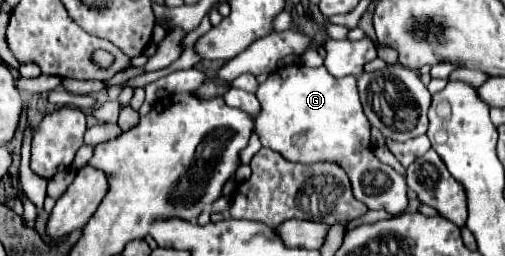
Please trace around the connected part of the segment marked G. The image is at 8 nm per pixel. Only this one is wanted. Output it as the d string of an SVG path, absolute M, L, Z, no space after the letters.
M291 64L291 66L281 66L273 70L269 78L263 84L259 84L255 96L261 104L261 110L255 116L255 134L259 136L265 148L279 152L289 162L301 162L301 164L335 162L347 172L351 186L353 186L353 196L359 202L363 202L369 210L385 210L393 216L399 212L405 212L407 208L405 176L397 174L393 168L379 162L379 158L373 154L373 146L369 144L371 124L367 122L359 106L359 94L355 90L355 76L333 78L325 66L309 68L305 64Z

